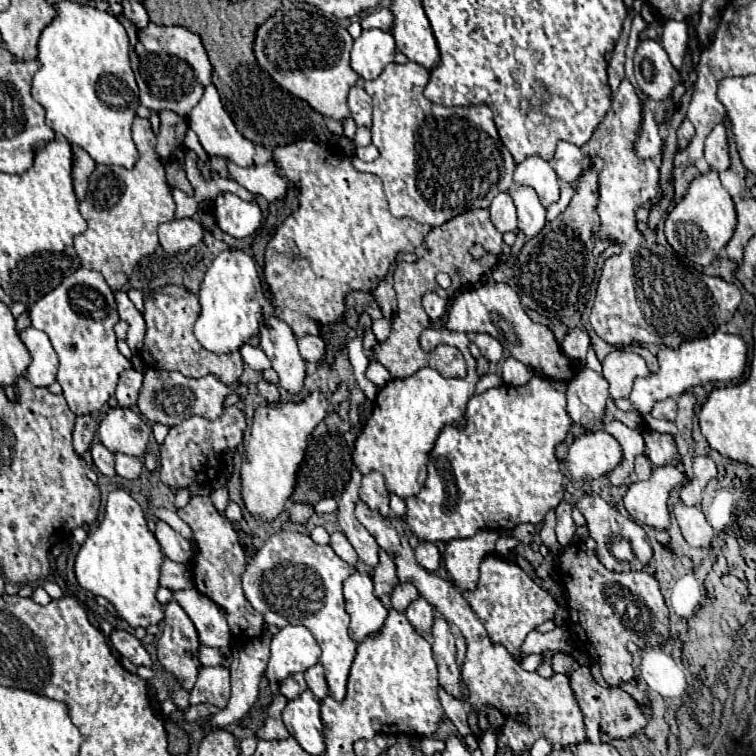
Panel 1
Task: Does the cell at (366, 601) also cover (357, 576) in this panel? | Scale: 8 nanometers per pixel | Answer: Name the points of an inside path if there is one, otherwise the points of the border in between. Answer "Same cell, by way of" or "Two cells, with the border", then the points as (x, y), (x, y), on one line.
Same cell, by way of (362, 589)

